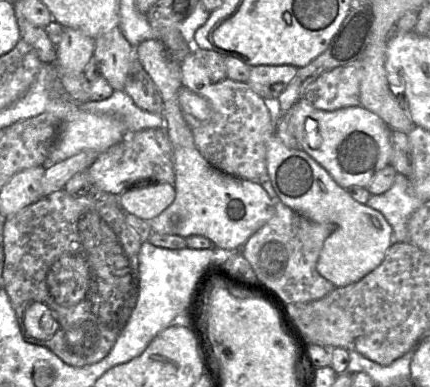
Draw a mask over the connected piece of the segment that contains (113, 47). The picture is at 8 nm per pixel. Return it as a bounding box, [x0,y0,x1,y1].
[93,27,134,91]

